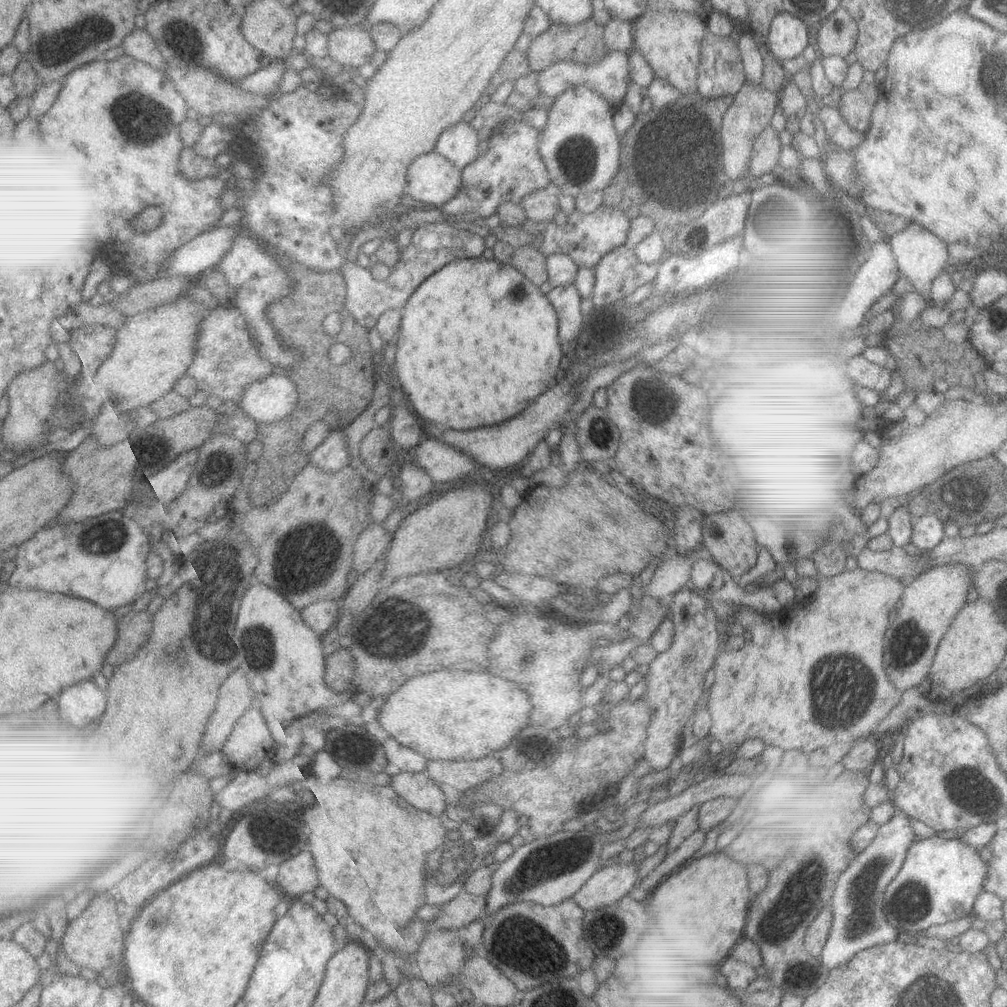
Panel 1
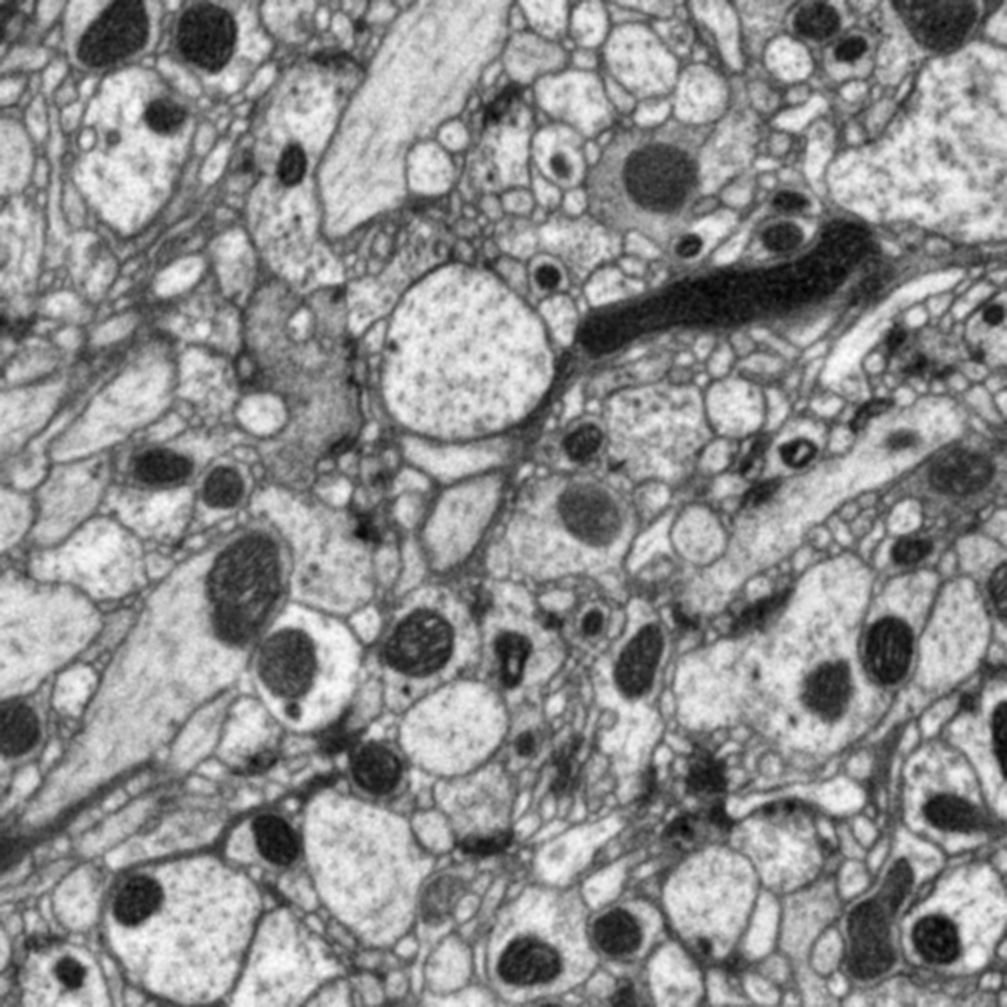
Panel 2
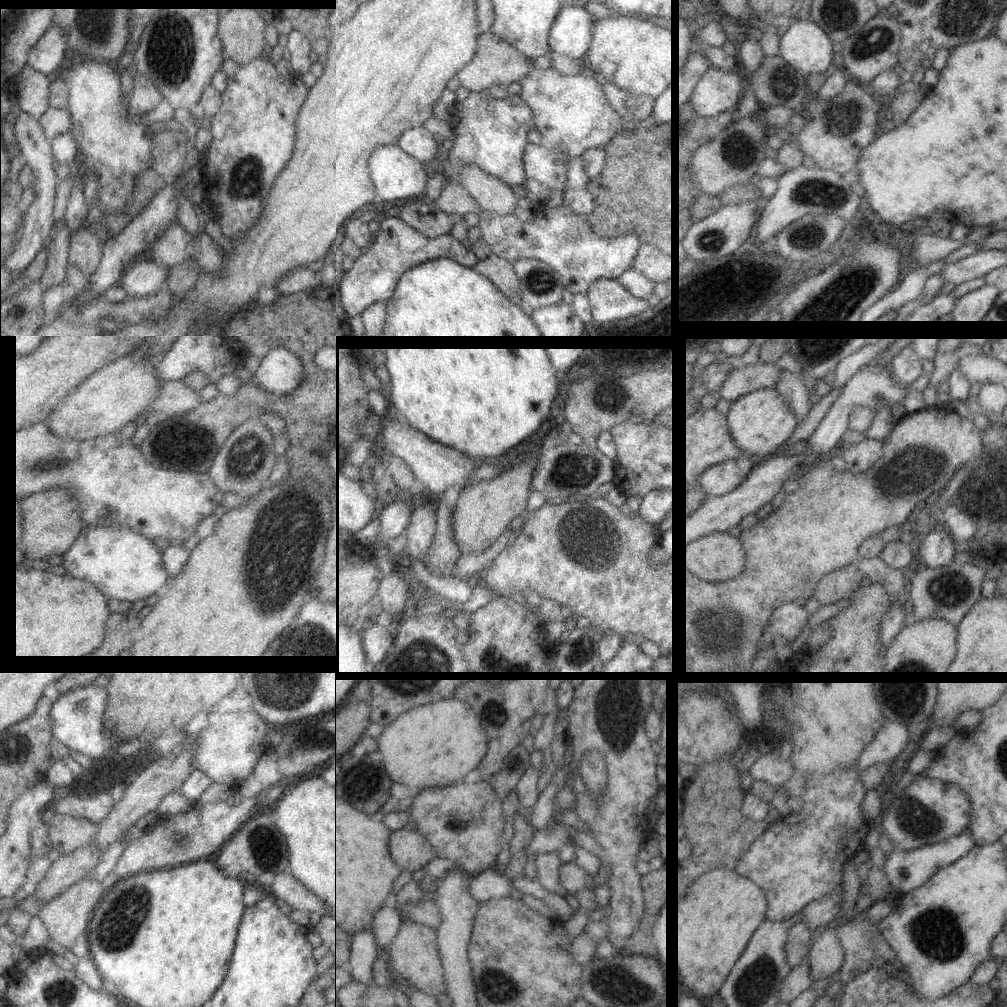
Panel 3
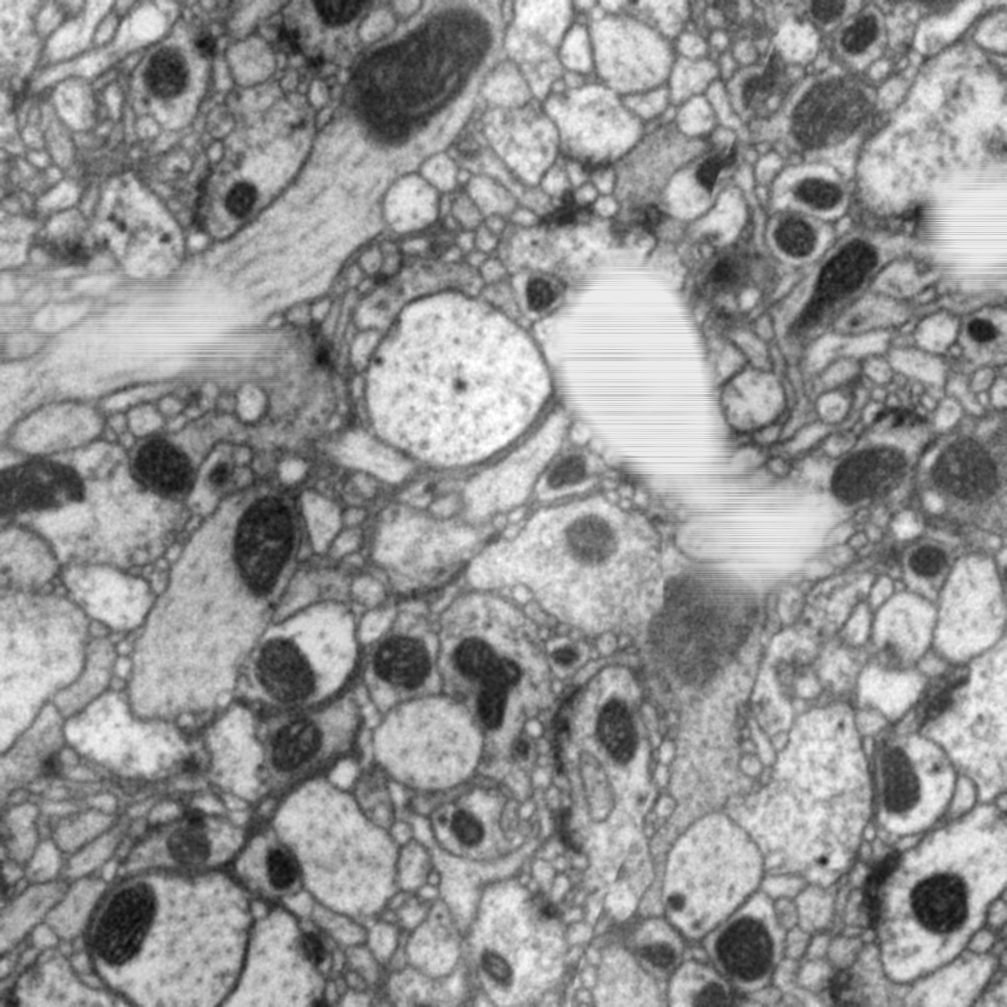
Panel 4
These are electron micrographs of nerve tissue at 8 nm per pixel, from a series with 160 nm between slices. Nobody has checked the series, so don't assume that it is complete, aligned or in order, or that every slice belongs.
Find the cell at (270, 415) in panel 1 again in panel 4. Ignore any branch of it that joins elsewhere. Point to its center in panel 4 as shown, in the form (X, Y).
(251, 402)

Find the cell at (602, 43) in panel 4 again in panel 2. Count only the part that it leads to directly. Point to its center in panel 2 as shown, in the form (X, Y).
(634, 55)

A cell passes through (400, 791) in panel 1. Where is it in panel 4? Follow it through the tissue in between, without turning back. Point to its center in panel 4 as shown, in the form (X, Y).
(414, 867)

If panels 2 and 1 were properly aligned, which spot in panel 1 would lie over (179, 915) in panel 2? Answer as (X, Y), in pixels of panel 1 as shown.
(191, 932)

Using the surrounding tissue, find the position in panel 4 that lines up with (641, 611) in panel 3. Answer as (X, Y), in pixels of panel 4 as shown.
(640, 612)

